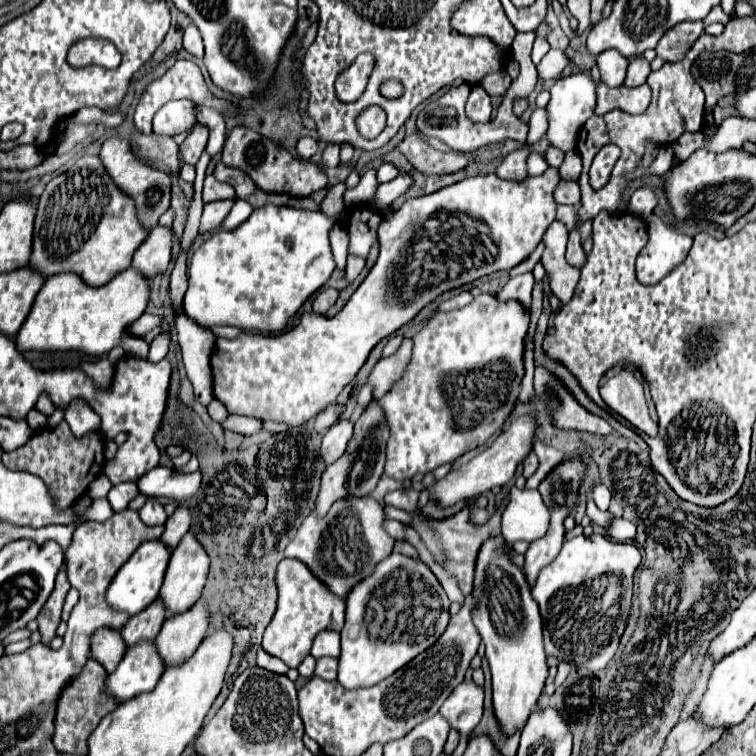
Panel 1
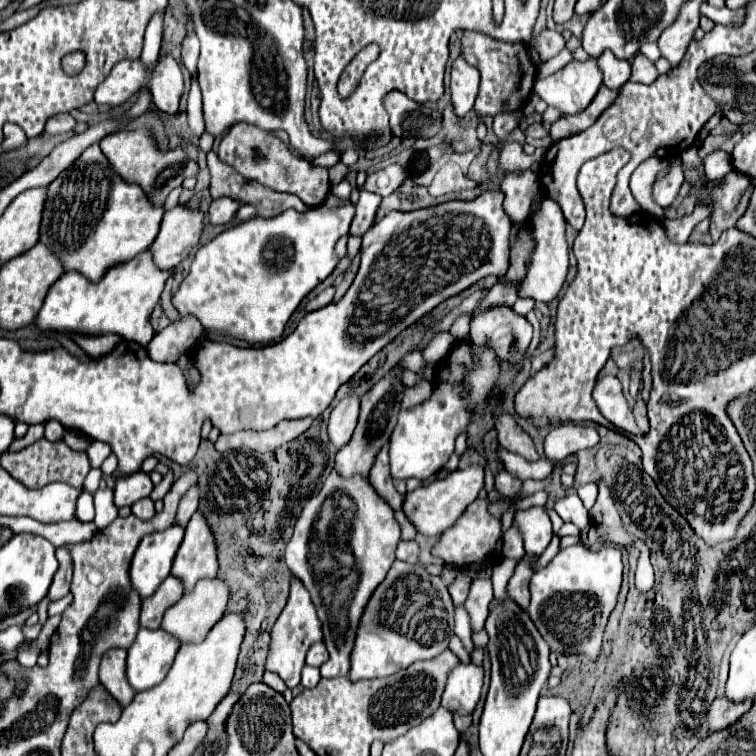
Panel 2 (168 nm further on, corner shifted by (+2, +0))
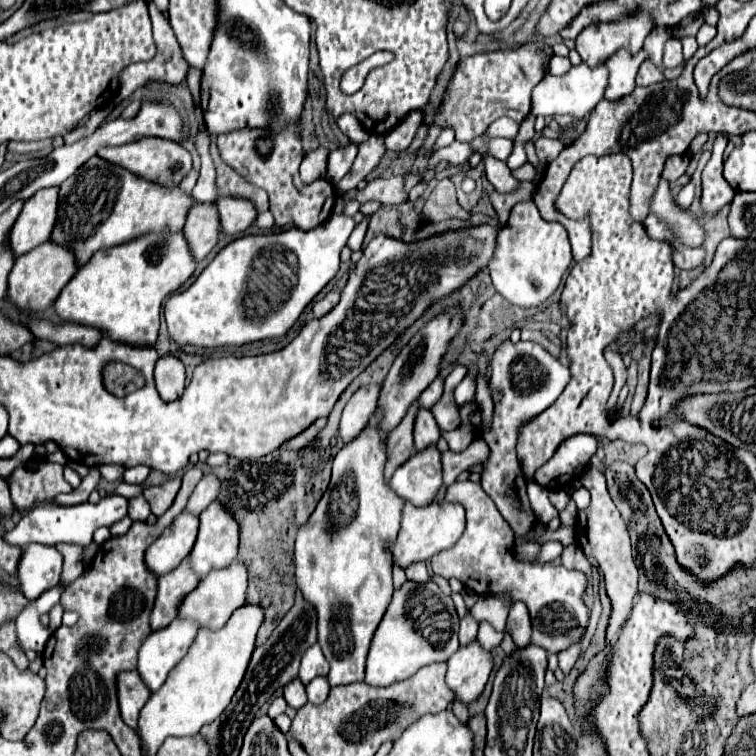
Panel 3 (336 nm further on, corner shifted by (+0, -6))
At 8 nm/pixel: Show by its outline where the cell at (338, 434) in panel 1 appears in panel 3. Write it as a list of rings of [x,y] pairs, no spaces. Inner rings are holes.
[[[378,385],[360,387],[346,403],[340,419],[340,429],[338,429],[344,443],[350,443],[350,439],[356,439],[362,433],[362,427],[366,427],[368,419],[376,411],[378,391],[380,391]]]

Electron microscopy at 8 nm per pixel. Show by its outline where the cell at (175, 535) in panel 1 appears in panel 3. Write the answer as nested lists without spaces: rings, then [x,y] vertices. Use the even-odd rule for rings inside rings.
[[[208,473],[200,479],[200,483],[196,485],[196,489],[192,491],[188,505],[186,505],[186,513],[192,515],[200,515],[216,497],[218,497],[218,489],[220,489],[220,481],[214,473]]]

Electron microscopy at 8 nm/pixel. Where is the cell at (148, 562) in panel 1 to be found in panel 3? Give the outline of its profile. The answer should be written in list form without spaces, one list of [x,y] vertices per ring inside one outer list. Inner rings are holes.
[[[180,513],[174,523],[146,549],[144,561],[150,573],[162,577],[188,557],[198,533],[198,517]]]

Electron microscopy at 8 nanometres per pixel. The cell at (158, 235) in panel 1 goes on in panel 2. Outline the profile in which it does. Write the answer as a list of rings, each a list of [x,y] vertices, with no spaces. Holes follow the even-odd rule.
[[[176,205],[166,211],[152,253],[160,269],[176,269],[198,245],[204,227],[204,211]]]

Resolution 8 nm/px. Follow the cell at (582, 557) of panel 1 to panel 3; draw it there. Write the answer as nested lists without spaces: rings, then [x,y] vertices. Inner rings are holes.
[[[468,479],[452,483],[446,491],[446,501],[458,501],[464,505],[466,531],[454,547],[434,555],[434,575],[442,575],[446,579],[456,577],[472,591],[476,591],[476,581],[486,593],[512,591],[514,597],[524,601],[530,611],[534,645],[544,647],[550,653],[560,653],[578,643],[590,619],[590,609],[582,599],[586,593],[586,575],[562,565],[534,565],[514,559],[514,555],[508,551],[508,547],[514,547],[514,531],[510,531],[510,525],[506,519],[502,519],[500,511],[494,507],[494,501],[482,491],[478,483]]]

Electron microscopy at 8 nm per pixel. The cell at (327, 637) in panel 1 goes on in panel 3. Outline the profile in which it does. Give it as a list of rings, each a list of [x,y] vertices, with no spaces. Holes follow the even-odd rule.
[[[316,643],[314,647],[310,647],[306,651],[306,655],[302,657],[302,663],[300,663],[300,673],[298,677],[302,679],[302,683],[310,683],[314,677],[318,675],[328,675],[328,661],[320,649],[320,645]]]

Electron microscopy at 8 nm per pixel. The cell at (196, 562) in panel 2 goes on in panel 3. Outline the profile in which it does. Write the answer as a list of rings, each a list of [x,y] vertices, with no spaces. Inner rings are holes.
[[[214,501],[200,513],[198,539],[188,555],[192,571],[204,579],[212,569],[228,567],[238,553],[238,523]]]

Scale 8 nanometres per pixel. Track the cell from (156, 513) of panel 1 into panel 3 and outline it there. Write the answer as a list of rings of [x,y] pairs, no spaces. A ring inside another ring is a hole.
[[[140,495],[140,497],[134,497],[130,499],[130,509],[128,509],[128,517],[132,521],[146,521],[150,515],[150,505],[146,503],[146,499]]]

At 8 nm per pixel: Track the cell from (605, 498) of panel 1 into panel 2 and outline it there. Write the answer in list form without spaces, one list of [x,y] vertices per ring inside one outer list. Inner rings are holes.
[[[596,483],[580,485],[580,487],[576,489],[576,493],[578,493],[578,497],[582,499],[584,507],[586,507],[586,509],[592,509],[592,505],[594,505],[594,501],[596,501]]]

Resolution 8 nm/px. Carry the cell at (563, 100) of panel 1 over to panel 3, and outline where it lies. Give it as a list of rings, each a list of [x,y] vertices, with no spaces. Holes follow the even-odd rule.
[[[580,63],[578,67],[572,67],[568,73],[558,75],[558,77],[556,75],[546,75],[532,91],[532,113],[534,115],[544,115],[544,117],[572,115],[576,119],[582,119],[590,111],[594,111],[594,107],[604,97],[606,79],[608,79],[606,65],[588,67],[586,63]]]

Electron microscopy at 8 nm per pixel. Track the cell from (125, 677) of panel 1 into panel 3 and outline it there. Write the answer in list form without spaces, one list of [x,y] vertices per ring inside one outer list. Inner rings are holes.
[[[174,619],[168,627],[154,631],[138,653],[138,673],[150,691],[158,691],[170,669],[186,655],[198,633],[198,625],[188,619]]]

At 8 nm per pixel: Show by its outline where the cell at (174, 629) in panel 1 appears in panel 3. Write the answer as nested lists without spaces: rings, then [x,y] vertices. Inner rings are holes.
[[[232,563],[226,569],[220,571],[210,571],[200,585],[186,595],[186,599],[182,599],[182,603],[178,605],[178,619],[194,619],[200,627],[206,629],[220,629],[226,625],[226,621],[230,619],[230,615],[244,605],[246,601],[246,585],[248,585],[248,573],[246,573],[246,565],[242,563]]]

